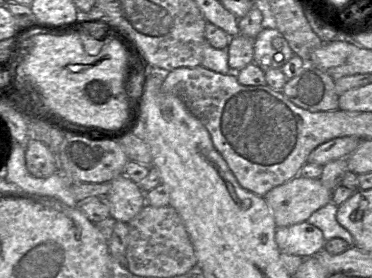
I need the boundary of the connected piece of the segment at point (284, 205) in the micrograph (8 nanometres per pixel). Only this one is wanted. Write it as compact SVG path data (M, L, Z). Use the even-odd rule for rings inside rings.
M297 175L266 193L268 203L277 227L287 227L307 221L310 215L332 202L332 191L319 179Z

